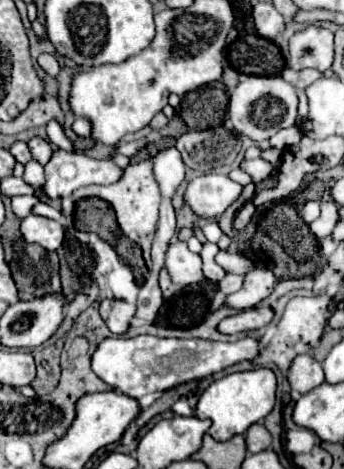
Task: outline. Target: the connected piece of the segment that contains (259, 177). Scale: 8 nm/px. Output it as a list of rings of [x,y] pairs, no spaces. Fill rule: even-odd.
[[[257,157],[257,159],[243,159],[243,161],[239,163],[239,169],[245,171],[245,173],[249,173],[253,183],[265,181],[265,179],[275,171],[273,165],[271,165],[269,161],[265,161],[265,159],[261,159],[261,157]]]

